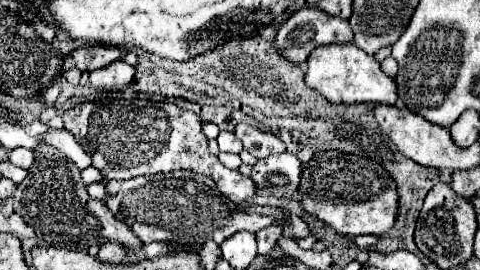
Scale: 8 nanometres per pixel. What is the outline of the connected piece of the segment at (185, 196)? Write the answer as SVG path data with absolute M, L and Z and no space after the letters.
M172 171L134 177L128 181L108 181L106 193L106 209L126 223L142 243L172 239L188 245L200 245L206 241L216 241L220 245L238 231L258 233L270 225L288 225L280 207L234 205L218 191L214 179L194 171Z

